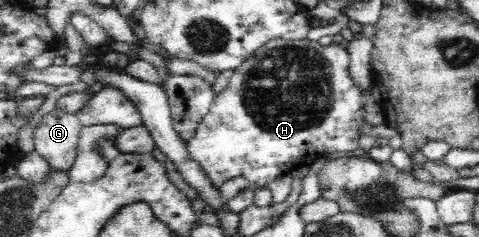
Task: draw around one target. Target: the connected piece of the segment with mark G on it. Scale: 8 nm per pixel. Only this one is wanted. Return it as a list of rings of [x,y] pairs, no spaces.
[[[55,108],[38,122],[34,131],[34,150],[52,168],[68,173],[77,157],[83,127],[76,114]]]

